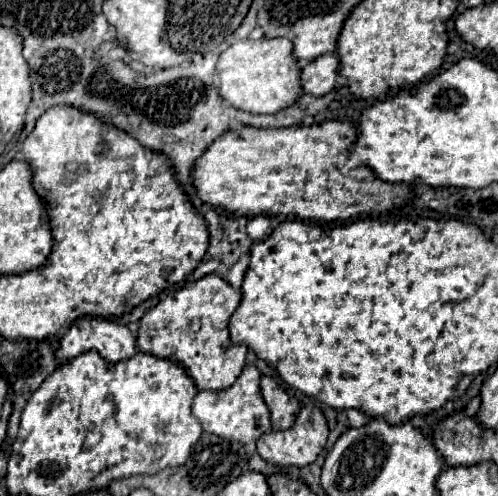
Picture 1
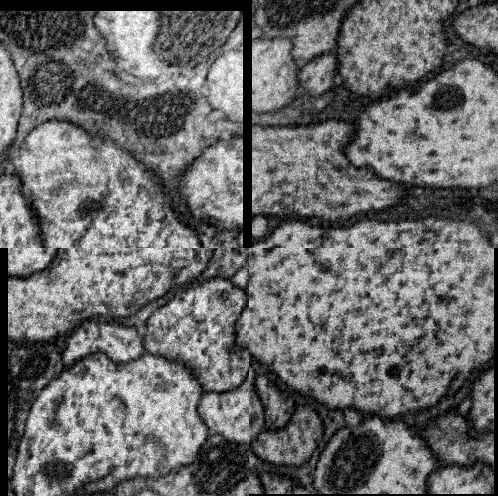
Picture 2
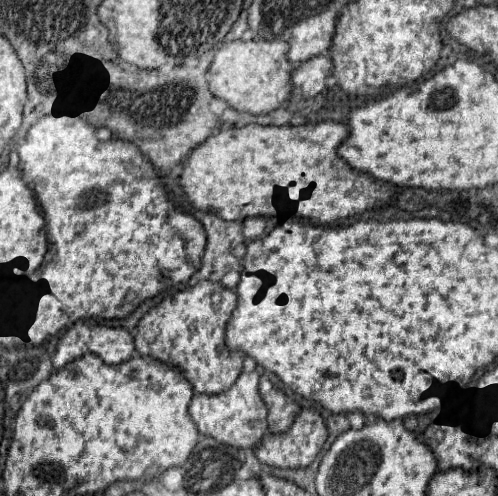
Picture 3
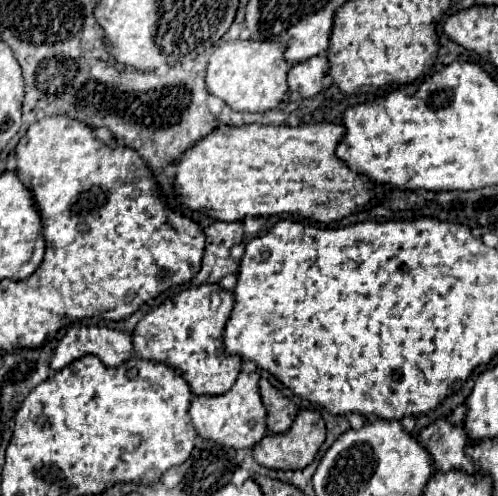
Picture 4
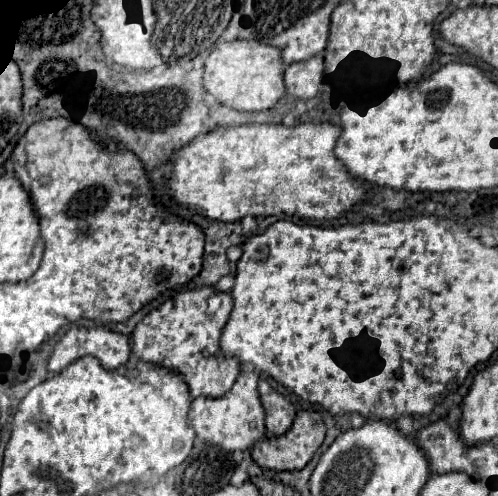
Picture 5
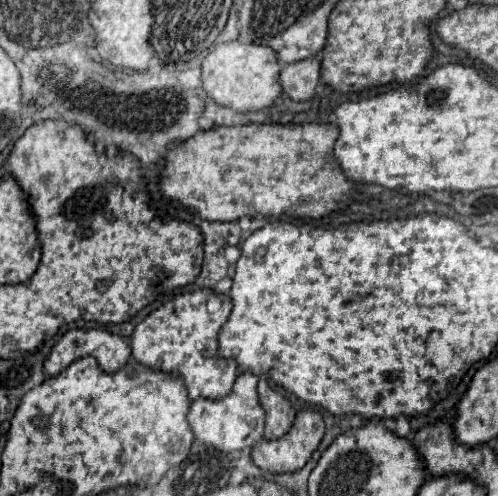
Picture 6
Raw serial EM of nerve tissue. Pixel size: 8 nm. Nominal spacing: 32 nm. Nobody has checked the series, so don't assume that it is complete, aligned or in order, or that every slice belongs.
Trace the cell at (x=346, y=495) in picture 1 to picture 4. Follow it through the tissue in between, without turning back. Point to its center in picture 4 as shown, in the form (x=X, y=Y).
(x=381, y=469)

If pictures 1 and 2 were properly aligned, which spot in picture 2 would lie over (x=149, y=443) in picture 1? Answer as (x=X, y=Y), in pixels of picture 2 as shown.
(x=157, y=443)

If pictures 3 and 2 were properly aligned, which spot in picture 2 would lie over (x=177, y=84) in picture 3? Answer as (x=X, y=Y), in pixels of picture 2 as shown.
(x=171, y=95)

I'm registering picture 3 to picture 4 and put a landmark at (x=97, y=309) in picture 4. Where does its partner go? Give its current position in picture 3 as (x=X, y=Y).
(x=97, y=309)

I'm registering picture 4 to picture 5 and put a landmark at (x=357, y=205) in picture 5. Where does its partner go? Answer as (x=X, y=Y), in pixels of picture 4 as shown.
(x=357, y=205)

